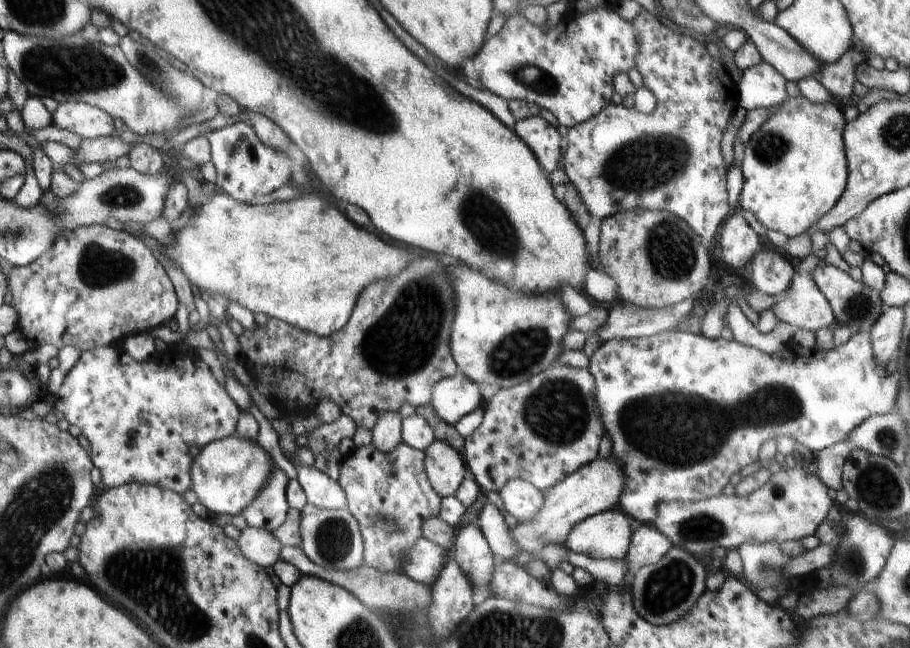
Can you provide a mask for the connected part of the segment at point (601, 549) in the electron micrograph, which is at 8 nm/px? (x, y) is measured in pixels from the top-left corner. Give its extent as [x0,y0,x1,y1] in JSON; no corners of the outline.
[564,507,635,560]

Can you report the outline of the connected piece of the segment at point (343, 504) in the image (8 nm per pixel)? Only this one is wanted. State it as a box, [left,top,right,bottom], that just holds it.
[294,464,348,510]

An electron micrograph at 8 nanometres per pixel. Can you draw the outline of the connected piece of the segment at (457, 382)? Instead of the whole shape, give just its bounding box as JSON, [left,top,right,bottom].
[431,374,482,426]

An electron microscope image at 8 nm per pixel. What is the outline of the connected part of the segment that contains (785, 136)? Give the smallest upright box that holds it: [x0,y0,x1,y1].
[737,95,848,238]

